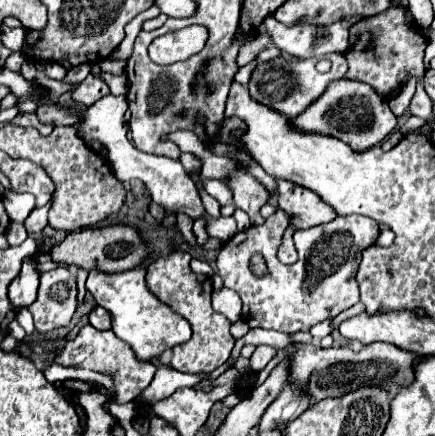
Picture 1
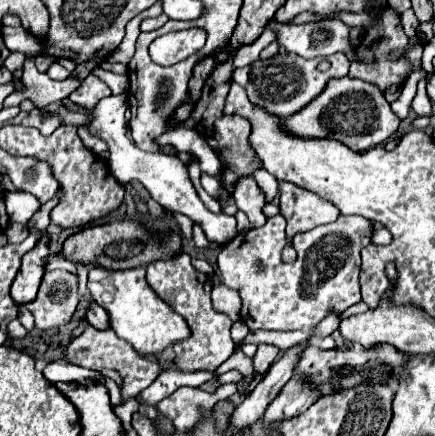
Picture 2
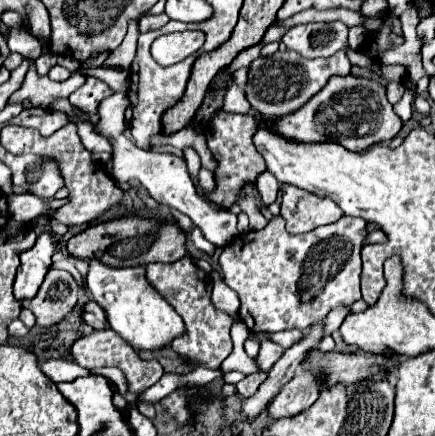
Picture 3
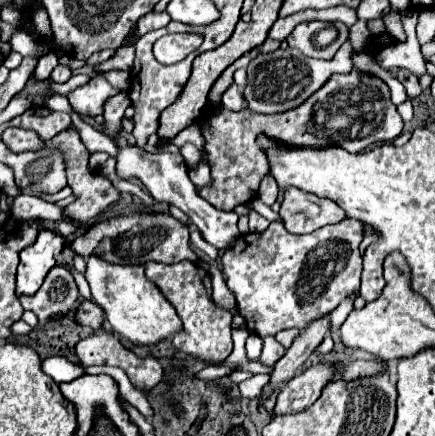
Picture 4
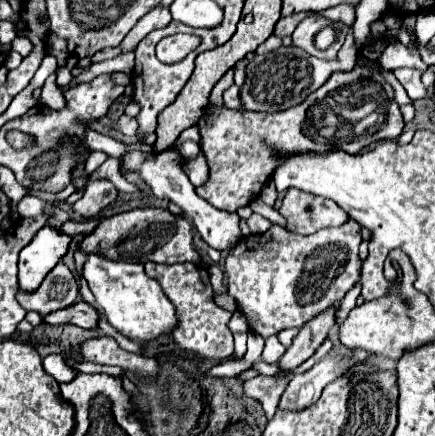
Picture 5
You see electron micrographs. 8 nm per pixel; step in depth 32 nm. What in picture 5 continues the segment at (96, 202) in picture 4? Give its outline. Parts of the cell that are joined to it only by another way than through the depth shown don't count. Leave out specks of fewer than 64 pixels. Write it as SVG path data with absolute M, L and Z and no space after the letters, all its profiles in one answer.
M84 164L78 170L74 170L72 182L76 184L76 188L84 188L84 196L72 208L74 208L76 216L86 218L86 220L98 216L118 196L118 190L114 188L112 182L90 180L88 176L84 176Z

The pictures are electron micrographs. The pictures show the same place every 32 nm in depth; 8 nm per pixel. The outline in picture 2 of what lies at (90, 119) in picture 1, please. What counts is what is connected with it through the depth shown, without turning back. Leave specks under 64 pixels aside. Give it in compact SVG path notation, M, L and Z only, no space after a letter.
M112 94L112 96L102 98L98 102L98 106L90 112L94 118L92 118L92 122L88 122L90 132L94 136L100 136L102 140L106 140L108 146L110 146L110 168L112 168L112 174L116 176L116 180L120 180L120 184L126 184L130 180L142 182L142 186L150 192L150 196L160 206L164 206L168 210L182 212L192 222L202 226L202 230L204 230L204 234L210 242L216 242L220 246L228 244L228 240L232 240L238 234L236 218L228 216L224 212L212 214L204 206L192 184L192 180L190 180L190 176L188 176L186 164L178 156L168 156L168 154L162 154L162 152L144 152L144 150L136 148L136 144L132 144L132 140L128 140L128 136L126 136L128 130L128 123L125 118L126 108L128 108L126 94L118 94L118 96Z

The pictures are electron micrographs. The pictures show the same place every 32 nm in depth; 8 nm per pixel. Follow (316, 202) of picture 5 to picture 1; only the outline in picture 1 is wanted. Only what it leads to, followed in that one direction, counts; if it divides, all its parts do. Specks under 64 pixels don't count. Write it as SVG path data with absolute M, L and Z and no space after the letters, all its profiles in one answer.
M278 180L278 206L292 218L288 234L294 230L306 230L318 224L326 224L336 218L336 212L320 200L312 190L300 188L288 180Z

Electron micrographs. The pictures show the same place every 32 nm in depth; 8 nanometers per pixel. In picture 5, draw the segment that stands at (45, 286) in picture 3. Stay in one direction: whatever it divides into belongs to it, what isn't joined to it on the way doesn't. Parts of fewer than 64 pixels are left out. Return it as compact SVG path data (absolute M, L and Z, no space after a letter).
M64 262L56 264L54 270L44 278L44 282L36 290L32 292L18 290L16 294L16 300L24 310L36 310L42 316L74 304L76 298L78 284L74 274Z

